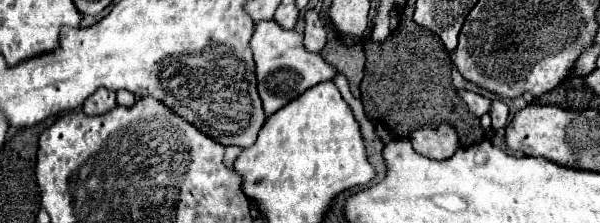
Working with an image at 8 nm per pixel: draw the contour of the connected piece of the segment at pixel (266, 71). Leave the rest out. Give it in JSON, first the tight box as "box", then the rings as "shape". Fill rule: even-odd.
{"box":[251,21,337,115],"shape":[[[261,21],[255,25],[251,49],[255,53],[259,95],[261,95],[263,107],[265,107],[265,115],[273,115],[277,109],[281,109],[289,101],[297,99],[301,93],[305,93],[313,85],[335,79],[335,75],[337,75],[337,69],[333,65],[329,65],[319,53],[305,51],[303,33],[299,33],[295,29],[283,31],[283,27],[279,27],[279,23],[275,23],[275,21]]]}

